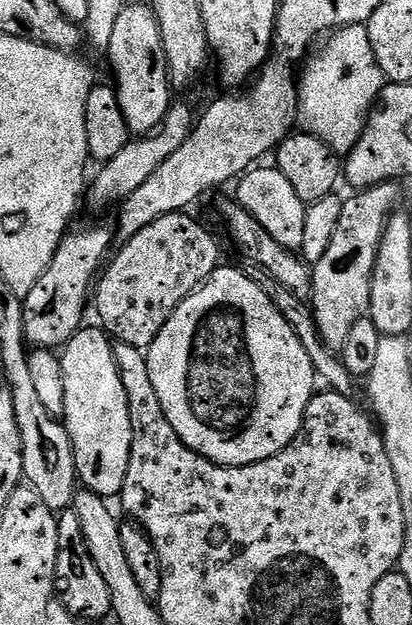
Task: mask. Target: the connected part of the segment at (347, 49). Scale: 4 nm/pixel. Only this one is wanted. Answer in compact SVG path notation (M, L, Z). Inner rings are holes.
M365 25L344 26L333 31L301 67L297 121L305 133L316 135L333 148L335 154L345 156L356 140L360 140L366 127L366 117L374 109L383 85L384 75L372 52Z

